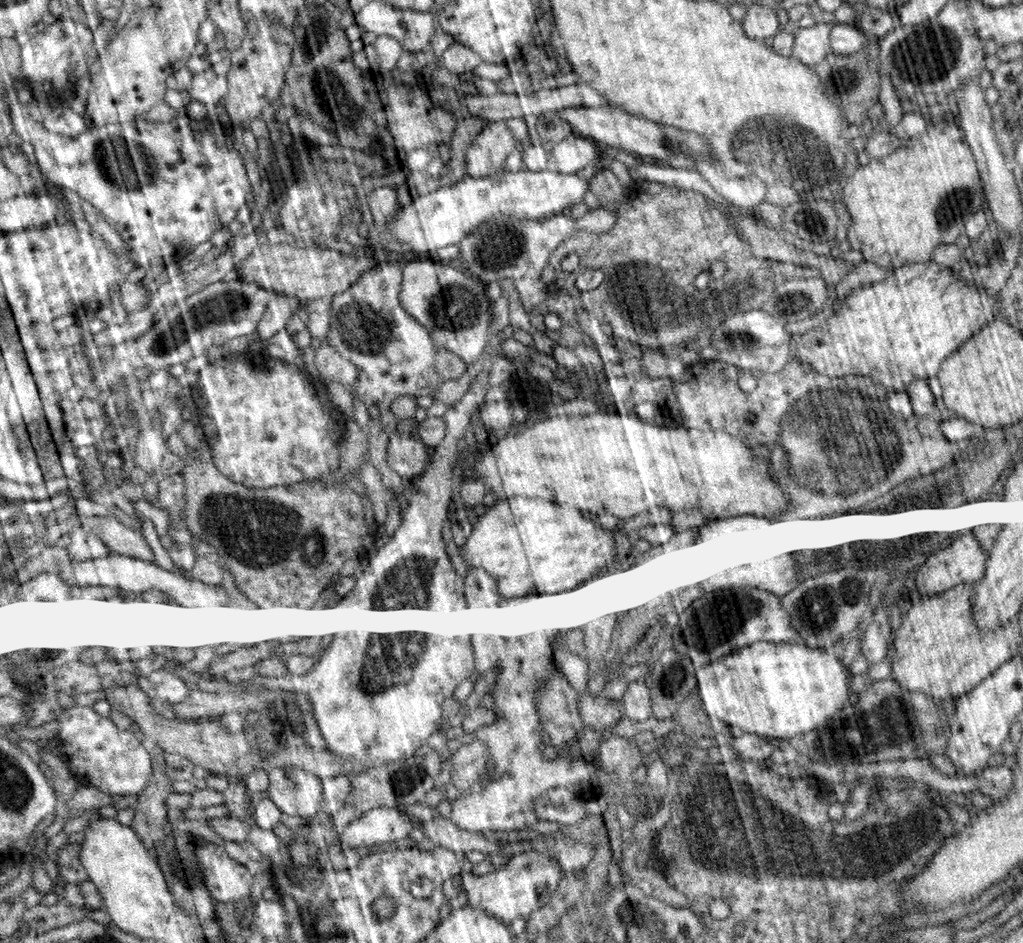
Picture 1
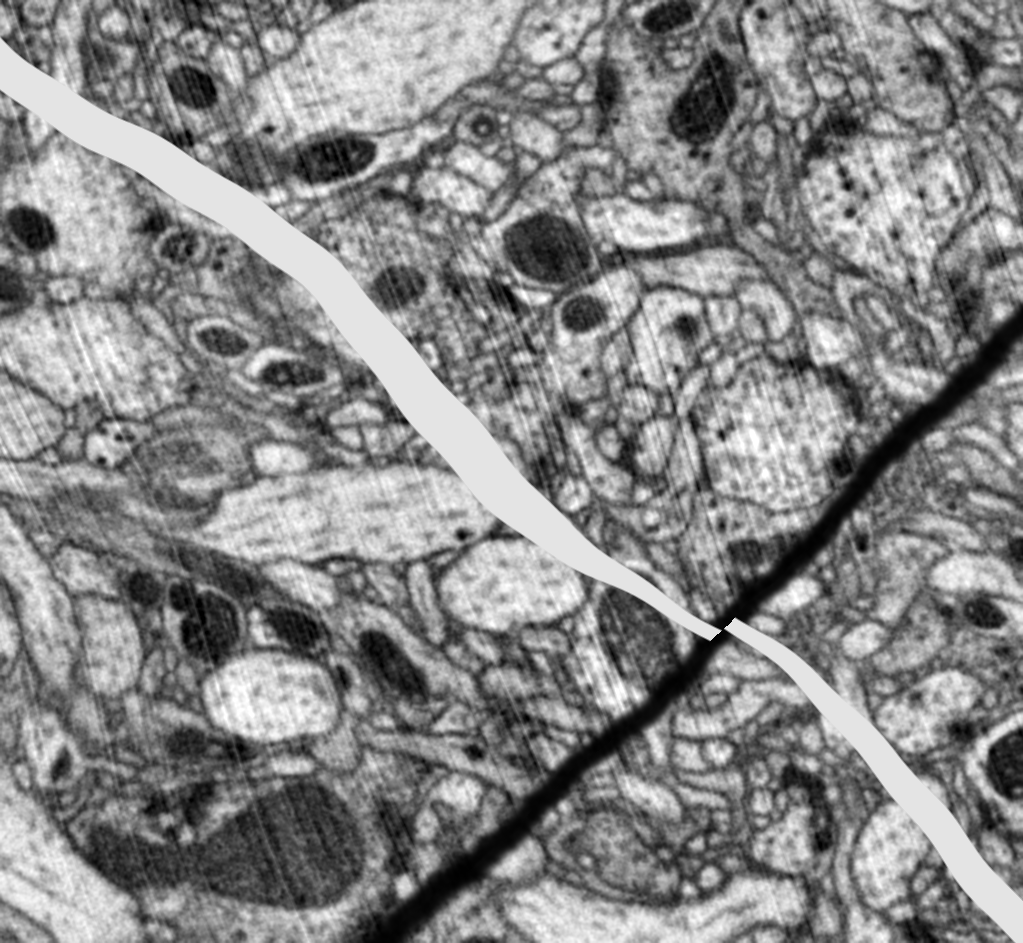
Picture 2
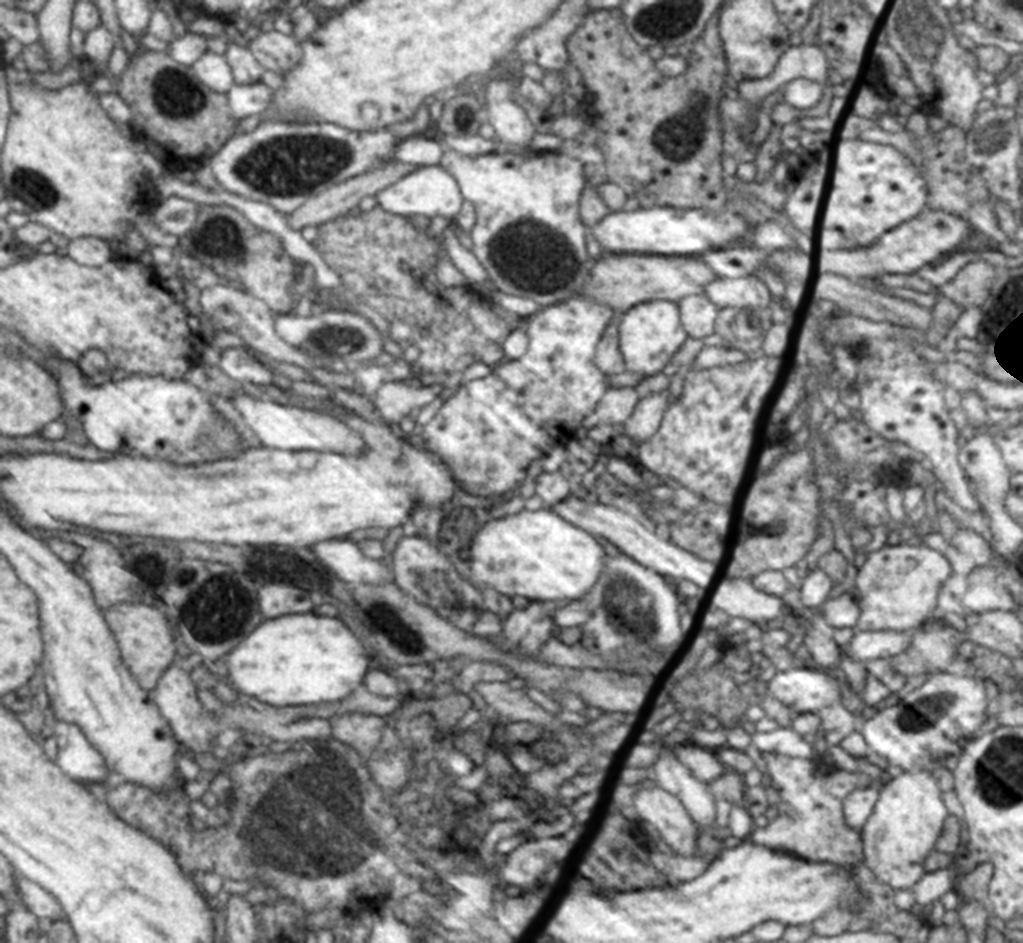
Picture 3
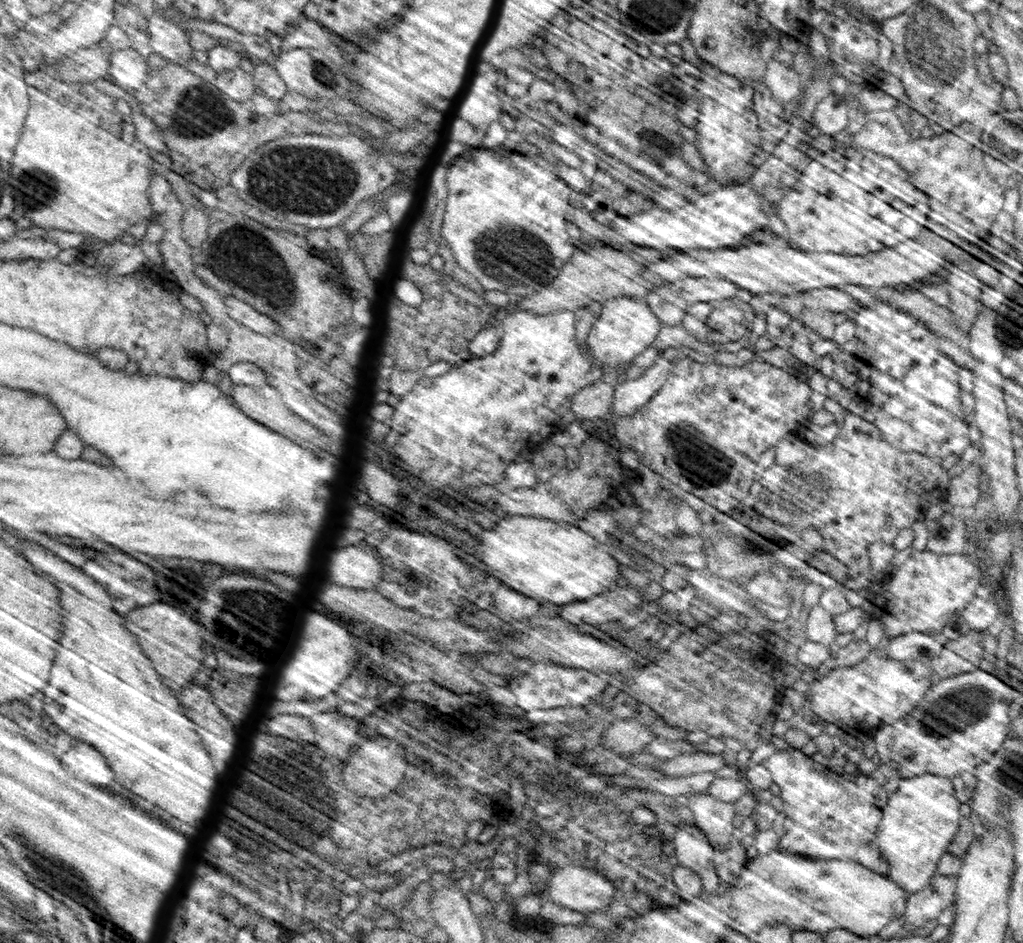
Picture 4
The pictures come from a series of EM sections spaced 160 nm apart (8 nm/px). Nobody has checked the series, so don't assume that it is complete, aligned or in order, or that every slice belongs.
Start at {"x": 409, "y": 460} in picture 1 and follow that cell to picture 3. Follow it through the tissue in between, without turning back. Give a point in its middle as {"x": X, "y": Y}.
{"x": 644, "y": 420}

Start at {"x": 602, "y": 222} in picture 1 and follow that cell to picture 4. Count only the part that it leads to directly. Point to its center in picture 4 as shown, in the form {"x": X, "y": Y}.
{"x": 505, "y": 223}

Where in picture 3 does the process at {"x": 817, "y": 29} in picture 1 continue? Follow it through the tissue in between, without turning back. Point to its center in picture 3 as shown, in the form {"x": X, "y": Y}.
{"x": 212, "y": 69}

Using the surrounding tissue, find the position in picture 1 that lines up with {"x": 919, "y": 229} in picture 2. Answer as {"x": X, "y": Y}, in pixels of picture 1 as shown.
{"x": 124, "y": 217}

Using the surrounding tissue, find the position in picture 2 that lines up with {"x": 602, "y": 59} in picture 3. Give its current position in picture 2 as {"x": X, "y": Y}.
{"x": 617, "y": 52}

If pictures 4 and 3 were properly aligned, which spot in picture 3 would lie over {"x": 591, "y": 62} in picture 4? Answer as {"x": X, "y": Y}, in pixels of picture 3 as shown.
{"x": 609, "y": 64}

